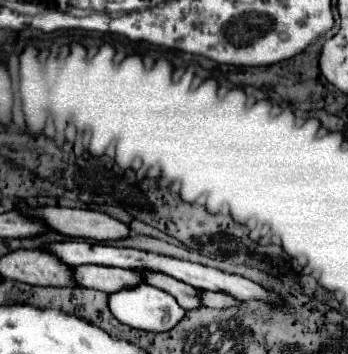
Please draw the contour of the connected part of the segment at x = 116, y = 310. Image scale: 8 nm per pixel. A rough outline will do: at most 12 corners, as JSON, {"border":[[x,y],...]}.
{"border":[[150,284],[110,294],[110,312],[146,332],[186,316],[172,294]]}

